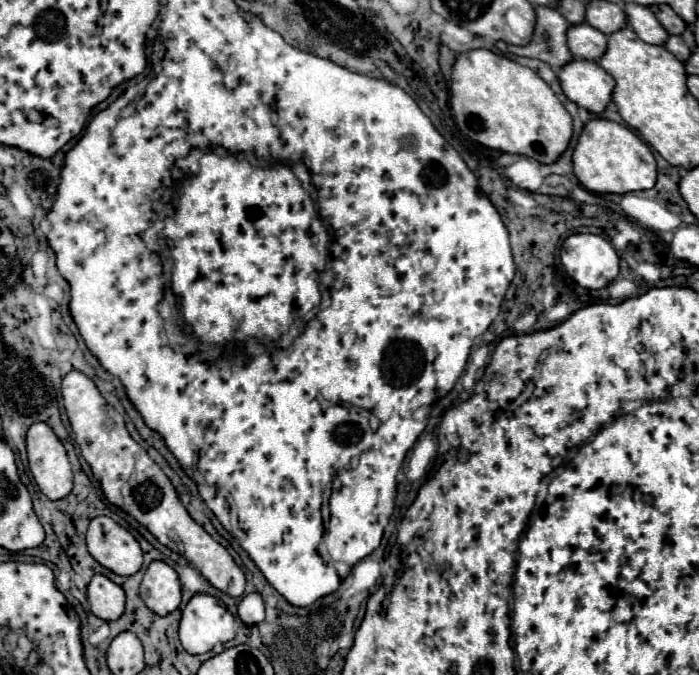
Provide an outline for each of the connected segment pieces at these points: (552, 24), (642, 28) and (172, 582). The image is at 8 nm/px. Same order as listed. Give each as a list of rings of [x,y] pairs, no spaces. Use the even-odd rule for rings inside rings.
[[[537,6],[535,12],[537,26],[533,40],[527,46],[511,46],[505,42],[497,42],[497,48],[503,54],[537,58],[549,64],[553,70],[559,70],[565,64],[573,62],[573,54],[567,48],[567,30],[571,28],[571,24],[555,8]]]
[[[625,4],[625,14],[627,14],[627,22],[629,26],[635,30],[635,34],[645,40],[647,44],[655,44],[655,46],[663,46],[669,38],[667,30],[655,20],[653,12],[645,6],[637,6],[637,4]]]
[[[161,560],[151,562],[143,576],[139,594],[143,596],[147,608],[151,608],[159,616],[177,610],[177,606],[181,604],[181,584],[177,572]]]

